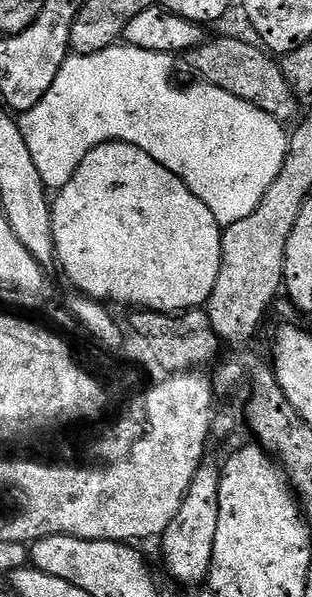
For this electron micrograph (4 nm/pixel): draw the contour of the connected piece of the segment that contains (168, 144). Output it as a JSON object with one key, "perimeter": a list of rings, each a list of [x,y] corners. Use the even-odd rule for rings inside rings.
{"perimeter":[[[116,45],[92,55],[68,54],[67,59],[61,65],[61,73],[57,73],[57,81],[53,81],[53,85],[49,85],[49,93],[45,93],[45,97],[41,97],[41,101],[37,101],[37,105],[33,105],[33,109],[18,116],[21,134],[25,137],[34,164],[37,165],[41,181],[46,185],[68,183],[73,177],[73,173],[77,173],[81,161],[85,161],[87,154],[97,145],[102,143],[132,143],[137,145],[137,149],[145,149],[145,153],[149,153],[149,157],[153,157],[153,161],[165,165],[165,169],[169,169],[169,173],[178,177],[191,190],[193,197],[197,197],[197,201],[202,201],[205,204],[205,209],[209,209],[209,213],[213,213],[220,228],[228,227],[245,217],[249,217],[249,213],[253,213],[253,209],[257,209],[257,205],[261,205],[261,197],[265,197],[265,193],[269,193],[269,185],[273,185],[273,181],[277,181],[277,175],[281,173],[281,169],[285,165],[289,142],[288,132],[286,130],[283,132],[284,124],[280,120],[261,109],[257,109],[249,101],[241,101],[241,97],[233,97],[233,93],[225,93],[225,89],[217,89],[212,83],[194,81],[195,83],[189,84],[187,88],[178,87],[171,80],[175,75],[175,63],[176,60],[172,56],[126,45]]]}

